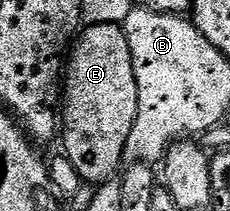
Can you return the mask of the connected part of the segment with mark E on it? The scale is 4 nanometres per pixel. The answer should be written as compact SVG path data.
M87 25L68 56L62 92L64 152L85 183L107 183L123 163L126 140L138 110L132 51L121 25Z

